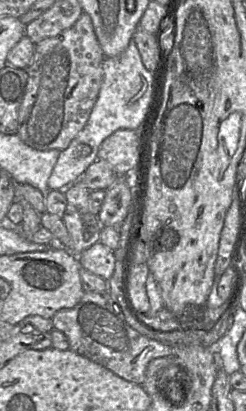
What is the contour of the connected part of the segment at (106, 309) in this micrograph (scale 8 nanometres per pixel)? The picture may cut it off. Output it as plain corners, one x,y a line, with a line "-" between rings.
108,282
104,292
85,292
77,305
59,310
51,321
54,329
67,336
72,351
137,385
145,381
148,364
153,359
172,355
173,346
149,339
127,322
108,293

